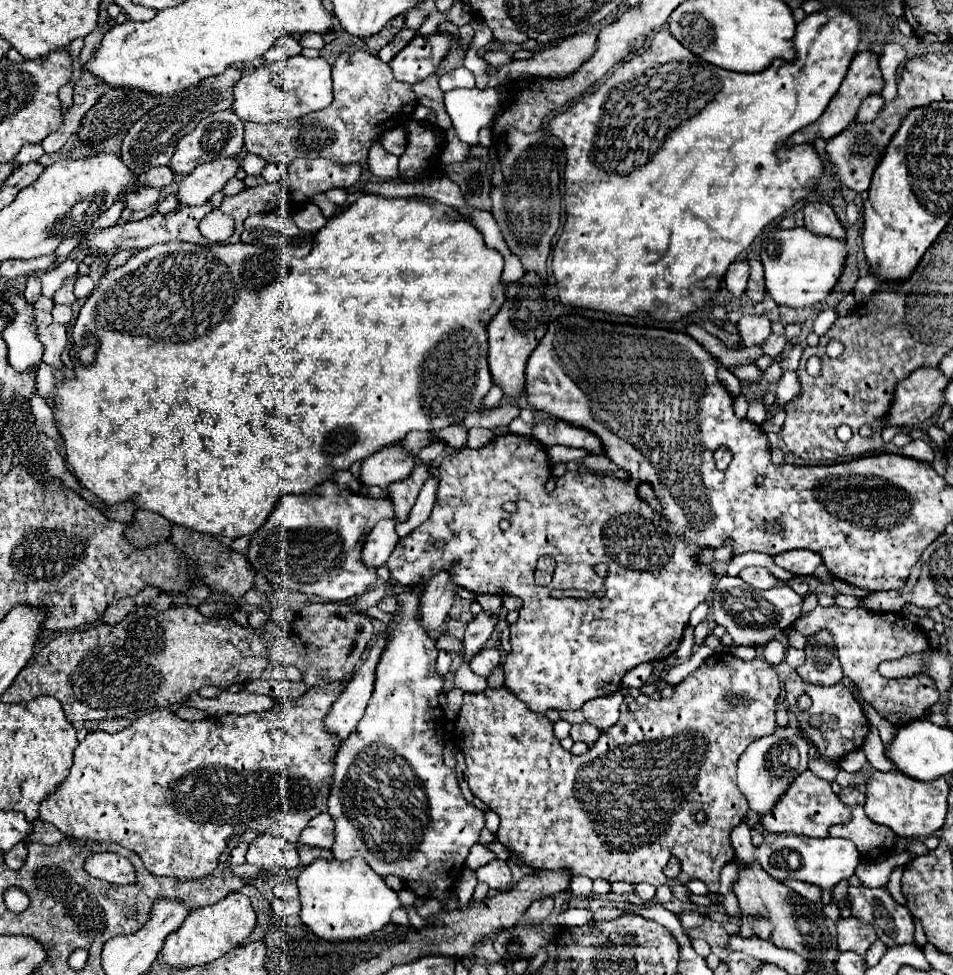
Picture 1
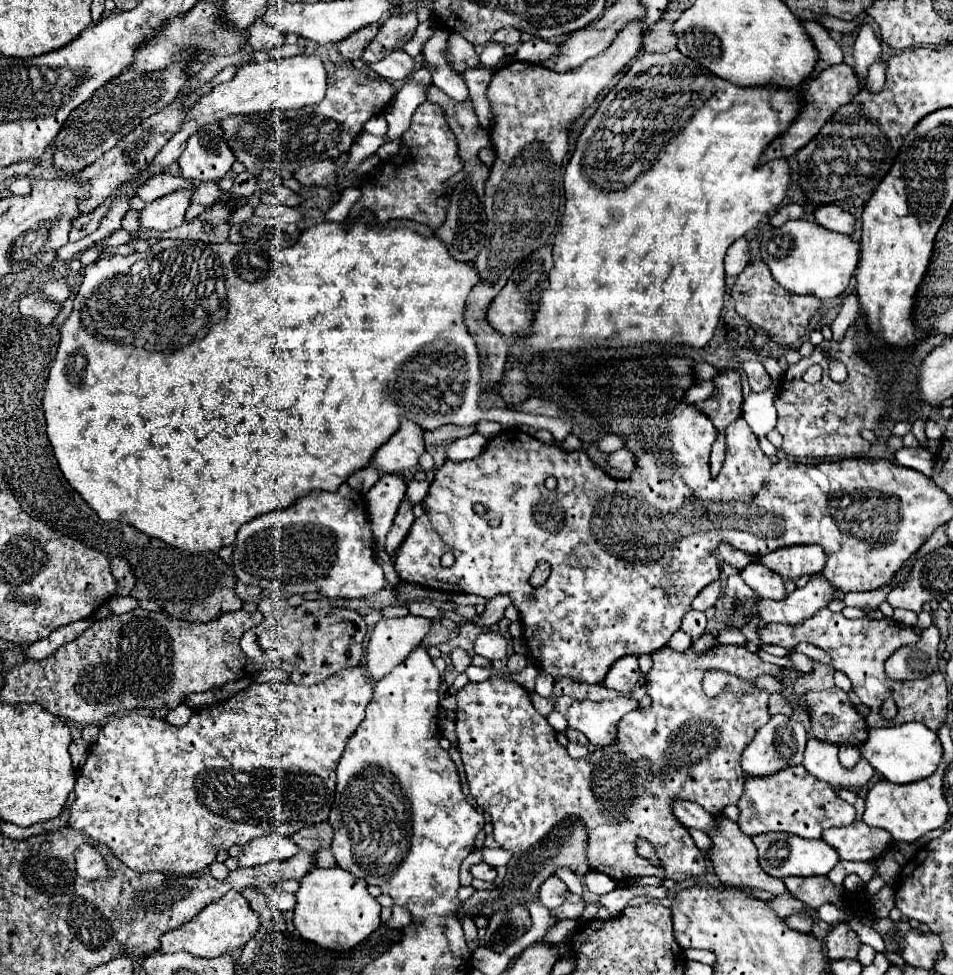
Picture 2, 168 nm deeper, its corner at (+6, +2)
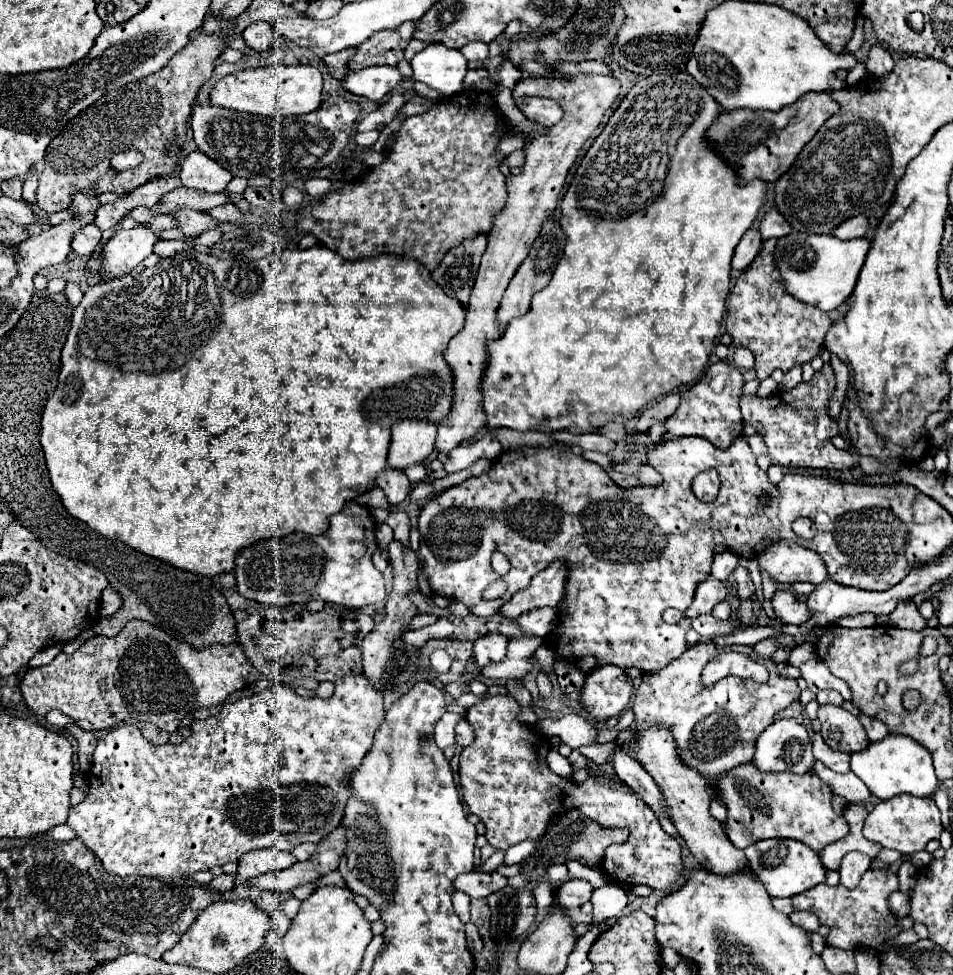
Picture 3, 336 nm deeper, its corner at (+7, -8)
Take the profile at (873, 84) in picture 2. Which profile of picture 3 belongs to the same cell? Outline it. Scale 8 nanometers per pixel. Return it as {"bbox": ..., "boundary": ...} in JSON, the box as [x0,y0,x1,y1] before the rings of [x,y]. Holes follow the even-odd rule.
{"bbox":[866,43,894,77],"boundary":[[[876,43],[876,45],[870,47],[870,53],[868,53],[868,61],[866,61],[866,65],[868,65],[868,73],[870,73],[870,75],[880,77],[880,75],[886,75],[886,73],[892,71],[894,61],[892,61],[890,53],[888,53],[880,43]]]}

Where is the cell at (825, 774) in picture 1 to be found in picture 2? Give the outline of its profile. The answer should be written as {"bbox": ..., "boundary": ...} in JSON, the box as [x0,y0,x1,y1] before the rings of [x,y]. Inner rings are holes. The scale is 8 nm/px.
{"bbox":[803,739,875,787],"boundary":[[[819,739],[807,741],[803,765],[813,777],[833,787],[859,787],[869,783],[869,779],[875,775],[873,765],[869,765],[869,761],[865,761],[863,757],[853,769],[845,769],[839,763],[837,745]]]}

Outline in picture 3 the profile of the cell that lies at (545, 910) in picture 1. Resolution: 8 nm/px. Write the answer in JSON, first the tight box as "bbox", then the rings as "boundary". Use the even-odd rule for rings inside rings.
{"bbox":[556,879,594,909],"boundary":[[[572,879],[568,883],[564,883],[558,893],[556,893],[556,901],[560,907],[564,909],[576,909],[582,907],[586,901],[590,901],[594,893],[594,887],[590,881],[584,879]]]}

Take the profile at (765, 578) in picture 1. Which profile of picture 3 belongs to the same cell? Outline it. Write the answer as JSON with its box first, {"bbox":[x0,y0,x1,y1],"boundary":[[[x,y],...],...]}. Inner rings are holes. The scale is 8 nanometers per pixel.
{"bbox":[772,591,808,625],"boundary":[[[776,591],[772,597],[772,607],[776,611],[776,615],[784,621],[784,623],[792,623],[792,625],[800,625],[808,621],[808,607],[804,601],[798,601],[794,593],[790,591]]]}

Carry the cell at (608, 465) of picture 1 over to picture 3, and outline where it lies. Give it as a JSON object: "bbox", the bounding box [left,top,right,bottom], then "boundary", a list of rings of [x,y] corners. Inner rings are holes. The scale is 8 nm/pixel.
{"bbox":[636,465,662,485],"boundary":[[[642,465],[640,467],[640,471],[636,473],[638,477],[640,477],[640,481],[644,483],[644,485],[660,485],[662,483],[662,475],[658,475],[650,465]]]}

